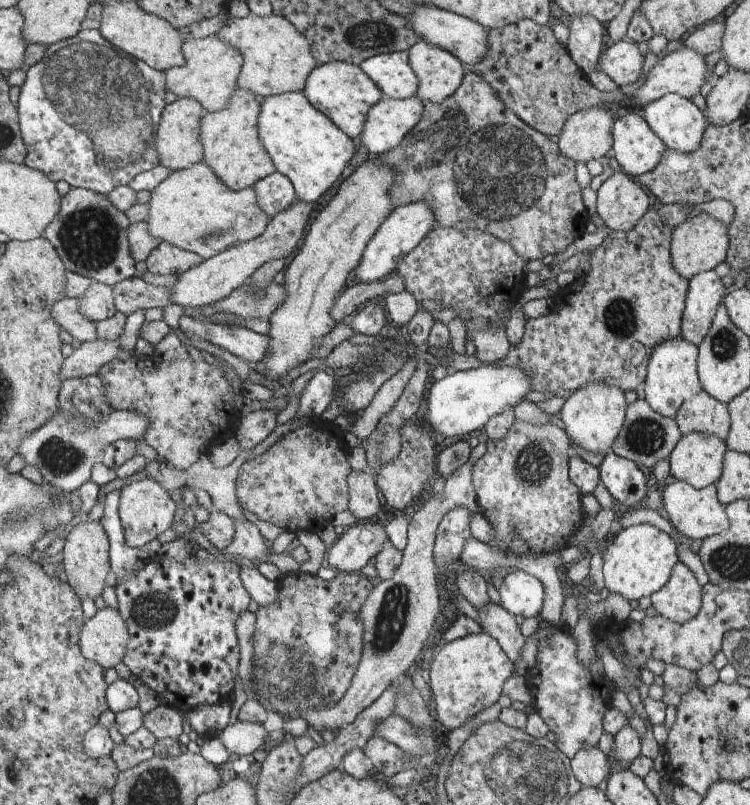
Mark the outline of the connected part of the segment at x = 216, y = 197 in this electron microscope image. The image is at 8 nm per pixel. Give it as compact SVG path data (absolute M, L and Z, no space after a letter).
M202 160L184 169L171 172L150 191L147 203L148 231L176 247L208 259L231 245L258 237L269 224L266 212L259 206L253 187L231 190L216 177Z

